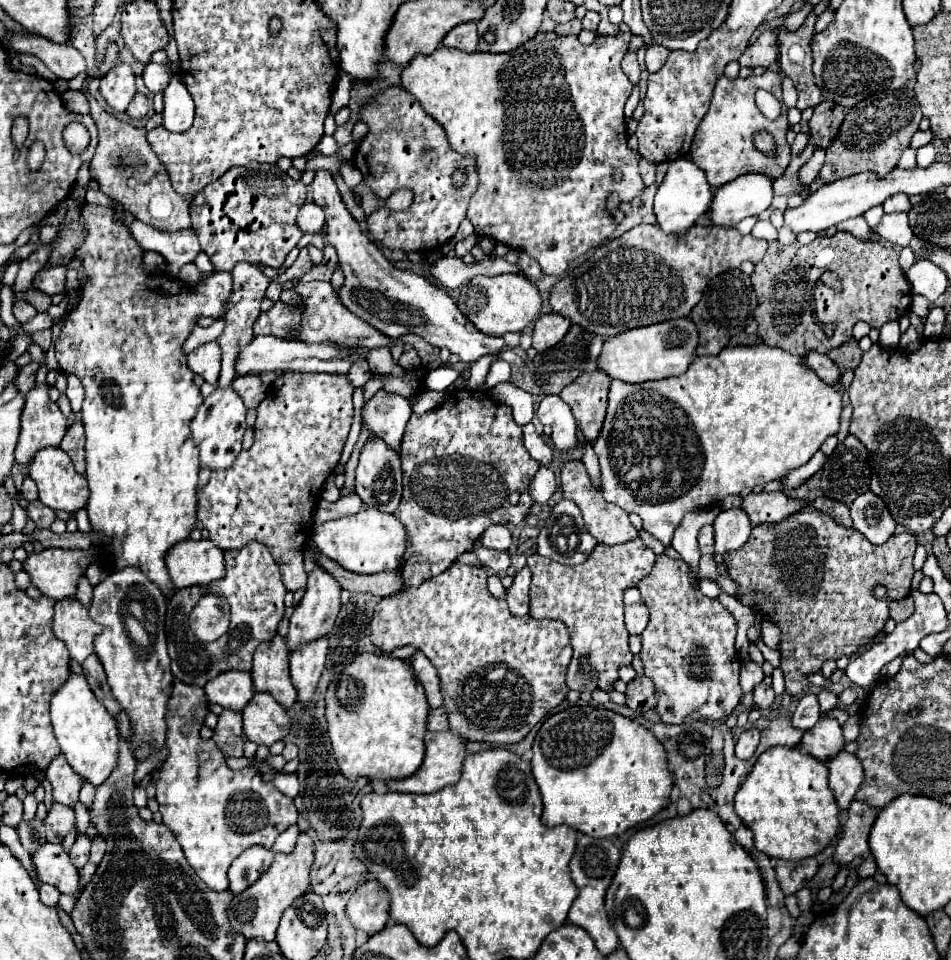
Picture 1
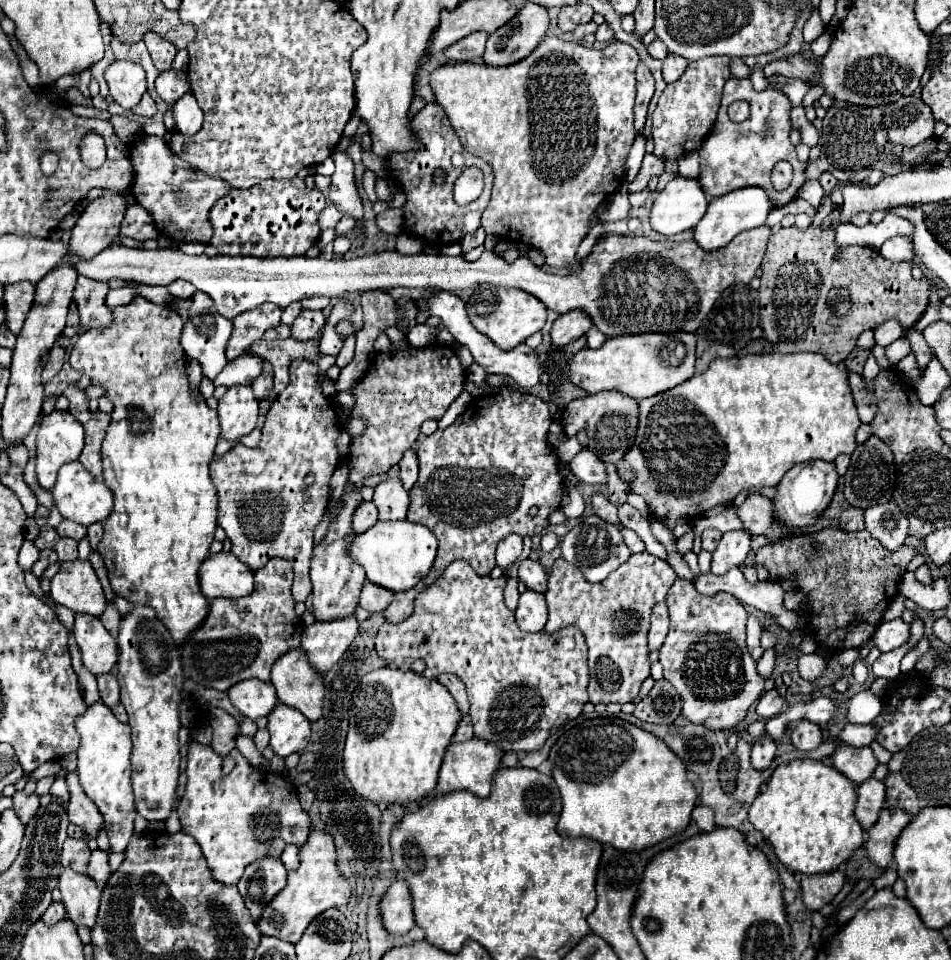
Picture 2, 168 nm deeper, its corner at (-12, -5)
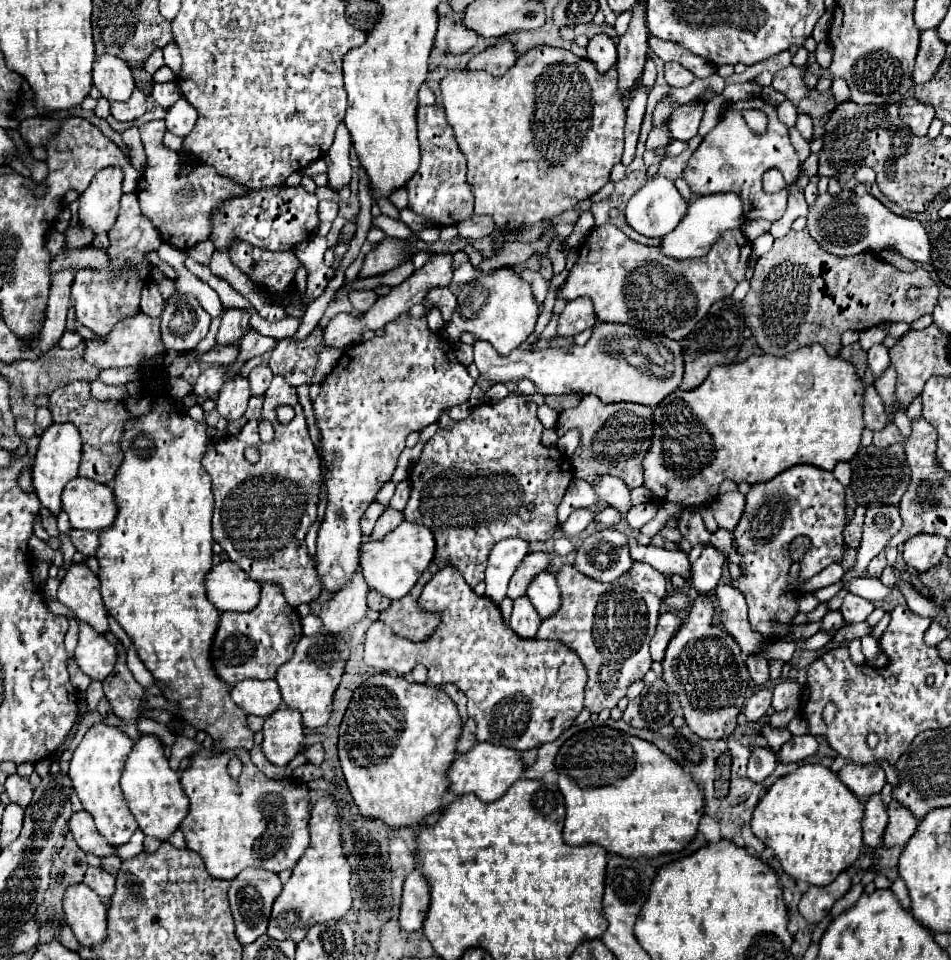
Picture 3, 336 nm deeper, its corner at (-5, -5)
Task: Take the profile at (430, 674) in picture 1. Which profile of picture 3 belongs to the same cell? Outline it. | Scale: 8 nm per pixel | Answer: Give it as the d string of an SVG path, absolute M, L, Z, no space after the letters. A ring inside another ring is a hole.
M446 684L446 686L442 686L442 690L456 702L456 706L458 706L458 710L460 710L460 716L462 716L464 720L468 720L468 712L466 712L466 696L464 696L454 684Z

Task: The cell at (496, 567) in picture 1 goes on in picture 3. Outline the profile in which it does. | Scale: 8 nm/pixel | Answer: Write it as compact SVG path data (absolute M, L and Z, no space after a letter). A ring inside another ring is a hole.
M550 572L538 574L538 578L530 584L528 598L534 604L534 608L538 610L542 620L554 616L560 608L560 590L558 590L556 578Z

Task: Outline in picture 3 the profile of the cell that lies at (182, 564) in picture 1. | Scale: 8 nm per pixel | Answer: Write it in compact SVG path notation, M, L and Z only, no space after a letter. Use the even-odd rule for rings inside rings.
M230 560L208 572L206 592L220 612L250 612L260 602L260 584Z

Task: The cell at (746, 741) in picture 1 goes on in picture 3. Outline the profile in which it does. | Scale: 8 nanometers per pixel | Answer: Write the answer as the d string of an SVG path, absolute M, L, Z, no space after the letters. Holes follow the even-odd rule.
M760 746L754 748L750 762L748 762L748 778L756 784L766 780L774 772L776 762L778 762L778 758L770 748L760 748Z

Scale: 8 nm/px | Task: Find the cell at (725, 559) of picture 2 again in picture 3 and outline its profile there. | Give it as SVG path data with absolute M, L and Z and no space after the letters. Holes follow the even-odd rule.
M706 546L700 558L692 562L692 588L698 590L698 594L702 596L710 594L716 588L724 566L726 566L726 556L720 550Z

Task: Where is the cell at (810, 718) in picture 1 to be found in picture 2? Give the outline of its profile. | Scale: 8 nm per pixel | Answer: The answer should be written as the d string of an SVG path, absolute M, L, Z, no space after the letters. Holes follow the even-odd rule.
M801 720L791 734L791 742L797 750L813 750L823 742L823 730L811 720Z

